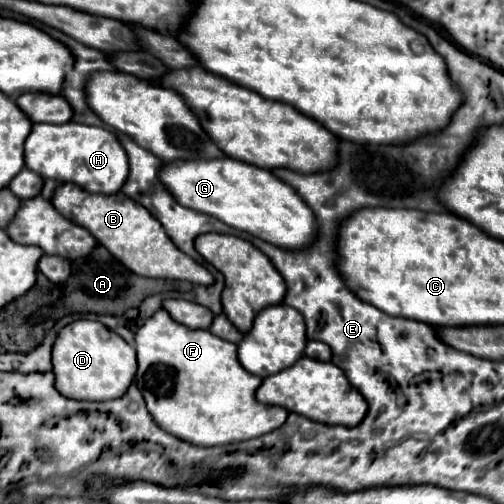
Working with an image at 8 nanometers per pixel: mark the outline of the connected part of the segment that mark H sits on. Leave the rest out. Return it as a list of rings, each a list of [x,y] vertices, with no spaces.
[[[36,123],[24,143],[24,163],[42,179],[74,183],[90,193],[118,193],[128,177],[128,157],[116,135],[82,123]]]

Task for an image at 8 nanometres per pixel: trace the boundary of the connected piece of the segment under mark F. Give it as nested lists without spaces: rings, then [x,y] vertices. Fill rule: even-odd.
[[[158,309],[136,333],[138,387],[146,399],[152,419],[168,433],[202,447],[248,441],[278,429],[288,411],[262,405],[254,393],[262,379],[248,373],[238,357],[236,345],[206,329],[188,329]]]

